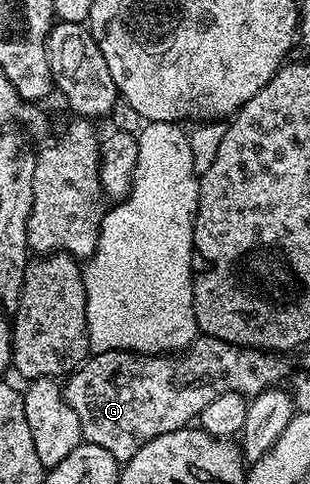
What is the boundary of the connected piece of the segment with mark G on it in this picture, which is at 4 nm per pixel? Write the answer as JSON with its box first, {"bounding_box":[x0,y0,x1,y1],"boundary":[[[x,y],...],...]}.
{"bounding_box":[62,336,282,463],"boundary":[[[199,336],[181,352],[173,354],[135,354],[132,350],[103,350],[94,352],[65,379],[62,395],[68,408],[76,412],[80,420],[82,441],[100,444],[100,448],[112,452],[119,463],[126,463],[136,451],[144,448],[148,440],[164,436],[168,432],[187,429],[190,422],[201,415],[212,400],[221,394],[240,394],[249,400],[262,390],[271,389],[282,362],[277,353],[256,350],[252,346],[233,346],[219,338]]]}

